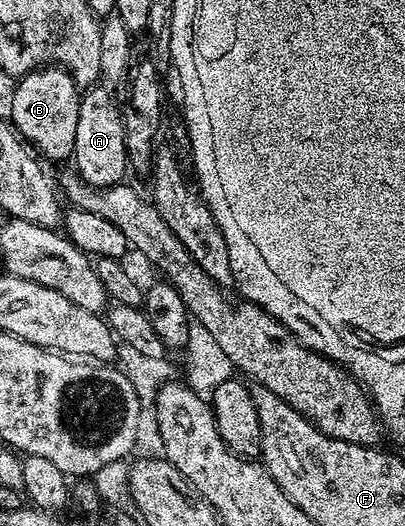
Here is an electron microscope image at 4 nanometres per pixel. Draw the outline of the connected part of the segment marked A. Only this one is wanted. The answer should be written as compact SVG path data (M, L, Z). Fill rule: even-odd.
M91 86L81 93L78 102L78 121L76 122L76 142L74 143L74 154L72 164L75 164L77 175L91 189L99 190L121 184L127 179L128 161L126 158L126 147L124 146L124 122L122 121L123 109L118 108L114 101L111 89L106 86Z

